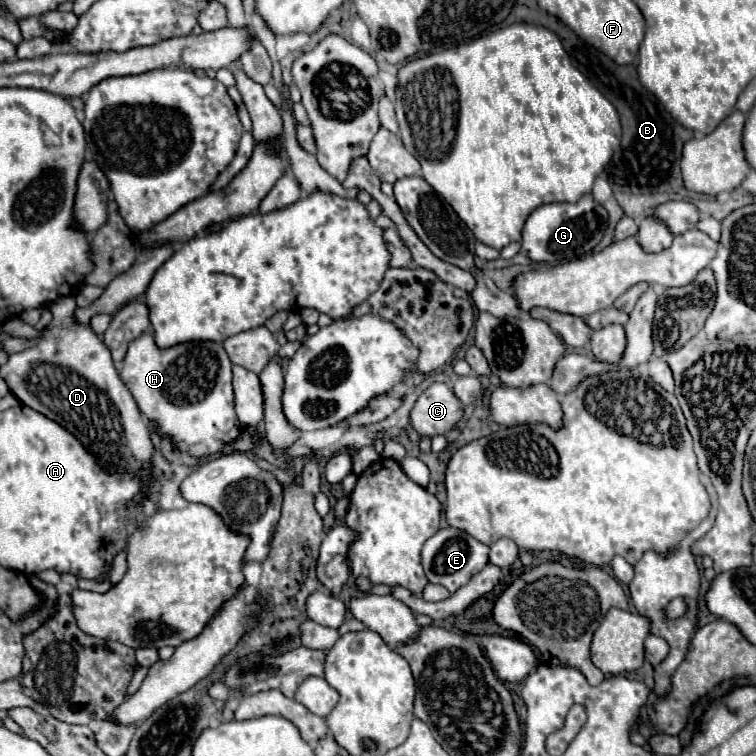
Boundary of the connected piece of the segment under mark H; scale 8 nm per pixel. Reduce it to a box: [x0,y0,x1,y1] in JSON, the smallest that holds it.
[119,330,243,458]

